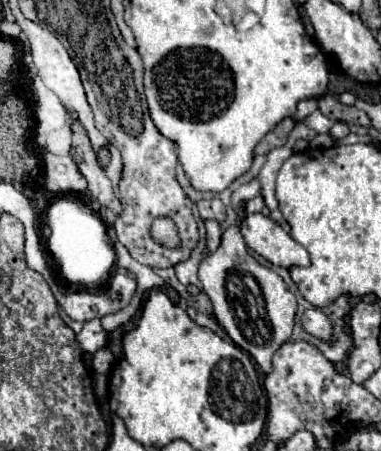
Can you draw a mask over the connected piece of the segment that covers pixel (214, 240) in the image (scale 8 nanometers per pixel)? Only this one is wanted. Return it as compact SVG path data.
M206 221L206 249L212 253L220 245L220 225L216 221Z

